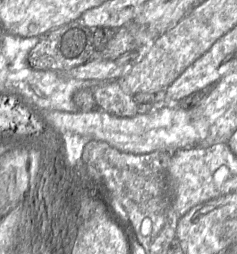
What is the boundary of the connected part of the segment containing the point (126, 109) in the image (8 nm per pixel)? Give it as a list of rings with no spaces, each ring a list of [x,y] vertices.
[[[117,81],[98,84],[93,89],[97,109],[118,117],[133,117],[137,113],[137,102],[126,93]]]

